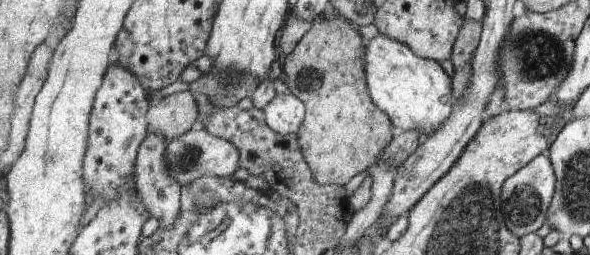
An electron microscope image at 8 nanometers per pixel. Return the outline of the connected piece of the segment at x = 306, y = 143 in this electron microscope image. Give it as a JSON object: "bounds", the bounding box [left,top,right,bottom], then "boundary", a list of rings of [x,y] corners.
{"bounds":[285,16,393,186],"boundary":[[[320,16],[296,49],[285,57],[287,91],[296,94],[296,97],[306,105],[306,115],[299,134],[302,157],[308,169],[312,171],[314,181],[320,185],[343,186],[350,183],[358,173],[379,163],[382,153],[385,153],[385,149],[393,140],[393,121],[389,118],[389,114],[383,112],[373,102],[370,95],[370,85],[367,85],[366,75],[368,42],[360,35],[358,26],[346,18],[342,20],[338,16]]]}

